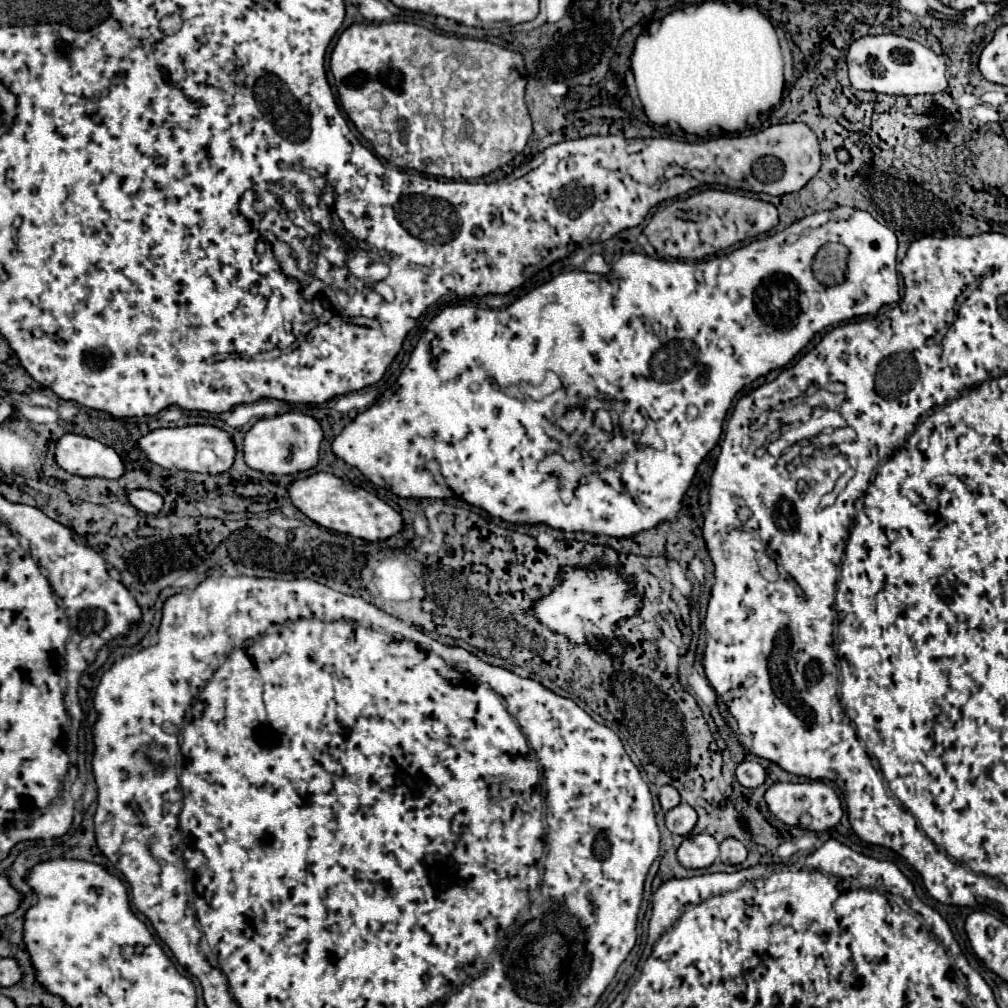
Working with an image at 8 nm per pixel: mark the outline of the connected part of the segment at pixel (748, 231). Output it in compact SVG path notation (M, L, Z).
M703 190L685 200L669 202L667 206L659 208L651 216L643 234L649 238L657 254L665 254L671 258L701 260L737 242L765 234L773 230L777 224L779 224L779 214L771 202L753 200L747 196L721 192L721 190L717 192Z

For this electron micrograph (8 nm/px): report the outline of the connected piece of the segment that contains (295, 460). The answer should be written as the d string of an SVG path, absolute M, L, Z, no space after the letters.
M287 412L273 418L261 418L255 426L245 434L243 452L245 462L253 470L263 474L297 474L303 470L311 470L319 462L319 448L323 442L321 424L307 414Z

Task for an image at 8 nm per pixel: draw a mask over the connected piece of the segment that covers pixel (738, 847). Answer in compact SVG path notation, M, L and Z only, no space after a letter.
M727 838L721 842L721 862L723 864L739 866L741 862L745 862L745 858L747 858L747 848L739 840Z

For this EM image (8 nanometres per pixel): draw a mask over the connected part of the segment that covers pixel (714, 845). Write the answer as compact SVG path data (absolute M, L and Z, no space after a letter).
M705 832L691 834L681 842L677 858L685 868L709 868L719 858L719 842Z

